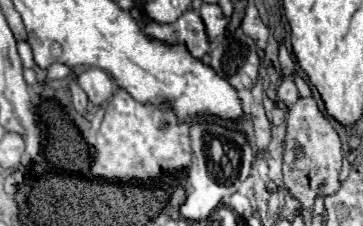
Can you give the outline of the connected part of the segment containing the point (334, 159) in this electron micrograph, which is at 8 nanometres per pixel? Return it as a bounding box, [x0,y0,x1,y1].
[282,96,342,210]

